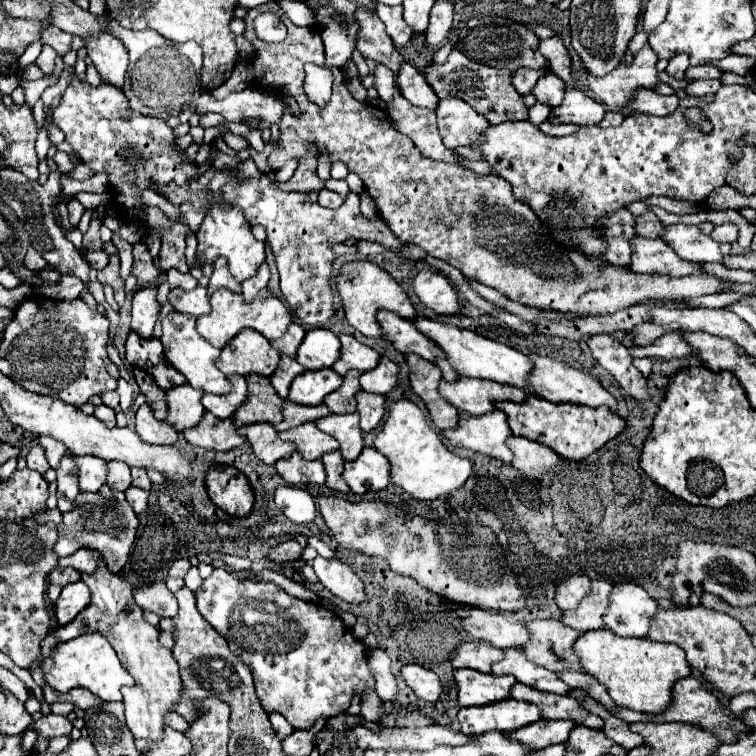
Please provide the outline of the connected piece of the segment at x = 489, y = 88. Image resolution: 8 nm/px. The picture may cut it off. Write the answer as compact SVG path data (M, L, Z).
M452 49L448 61L444 65L428 65L424 69L428 85L434 93L454 93L464 99L470 107L474 107L482 117L488 119L490 125L498 125L504 121L520 121L528 119L528 107L522 101L522 95L512 87L512 73L496 67L488 67L476 61L470 61L458 49Z

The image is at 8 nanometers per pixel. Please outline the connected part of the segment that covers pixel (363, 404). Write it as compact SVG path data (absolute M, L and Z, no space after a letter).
M358 391L356 393L356 401L358 401L358 415L360 415L360 427L362 431L372 431L378 427L378 423L384 417L384 405L386 405L386 397L384 395L376 395L376 393L366 393L366 391Z

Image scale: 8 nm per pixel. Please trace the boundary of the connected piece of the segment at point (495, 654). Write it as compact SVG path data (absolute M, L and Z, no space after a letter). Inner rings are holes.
M470 641L458 649L456 657L452 659L452 665L456 669L466 667L466 669L474 669L480 673L490 673L490 667L502 659L504 659L502 649L496 649L484 641Z

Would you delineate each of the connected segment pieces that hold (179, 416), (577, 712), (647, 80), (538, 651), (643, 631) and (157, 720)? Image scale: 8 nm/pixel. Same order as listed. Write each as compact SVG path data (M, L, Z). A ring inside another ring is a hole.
M186 385L172 387L166 391L166 401L168 401L168 417L166 421L182 433L184 429L196 427L204 415L204 407L200 403L200 397L204 391Z
M516 683L510 691L510 697L516 701L528 701L540 707L542 717L544 719L570 719L576 725L586 725L592 729L602 729L604 723L600 717L588 713L574 697L570 695L552 695L552 693L544 693L544 691L536 691L528 685ZM594 721L600 721L600 725L596 725Z
M645 45L634 55L630 63L622 61L620 67L616 67L608 75L596 77L590 73L588 87L596 99L608 105L608 109L624 109L634 89L654 89L658 85L656 61L658 57L652 47Z
M534 619L528 621L526 627L530 631L528 647L524 647L528 659L552 669L554 673L560 673L564 669L584 673L574 651L574 643L580 637L580 631L556 619Z
M622 583L612 589L604 623L620 637L648 637L658 603L640 587Z
M100 559L100 569L92 575L82 575L82 581L92 591L92 603L82 613L78 613L74 621L58 627L54 631L54 637L58 643L62 643L88 631L104 635L118 653L124 669L136 681L134 687L122 689L128 729L132 731L134 739L160 741L164 737L164 715L174 711L176 703L182 697L182 679L178 673L178 663L172 657L172 651L160 645L160 631L144 621L142 609L136 605L130 585L120 577L108 573L104 559Z

